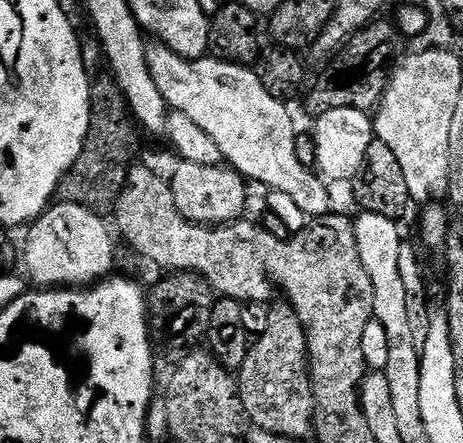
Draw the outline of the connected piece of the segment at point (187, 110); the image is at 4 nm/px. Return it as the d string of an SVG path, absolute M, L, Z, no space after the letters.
M158 41L152 42L147 48L147 64L149 73L153 81L157 81L157 89L161 89L161 97L168 108L171 111L183 111L185 117L193 121L193 125L205 129L205 133L213 137L213 145L217 145L224 160L244 179L252 184L264 183L272 192L280 191L288 197L293 197L294 204L303 210L307 217L322 217L332 210L331 195L327 192L328 184L312 168L297 161L295 148L297 128L291 120L290 113L287 112L288 104L282 99L273 97L269 89L261 85L259 76L250 66L242 63L226 63L224 59L214 57L188 61Z

